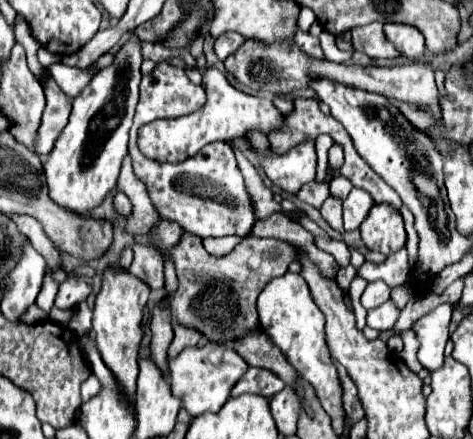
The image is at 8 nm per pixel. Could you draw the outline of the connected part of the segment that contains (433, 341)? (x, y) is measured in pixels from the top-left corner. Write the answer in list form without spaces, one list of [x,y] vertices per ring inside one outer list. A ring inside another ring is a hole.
[[[441,304],[413,324],[413,330],[417,332],[417,338],[421,342],[417,358],[431,372],[443,366],[443,348],[449,338],[447,332],[449,320],[451,320],[451,306]]]

